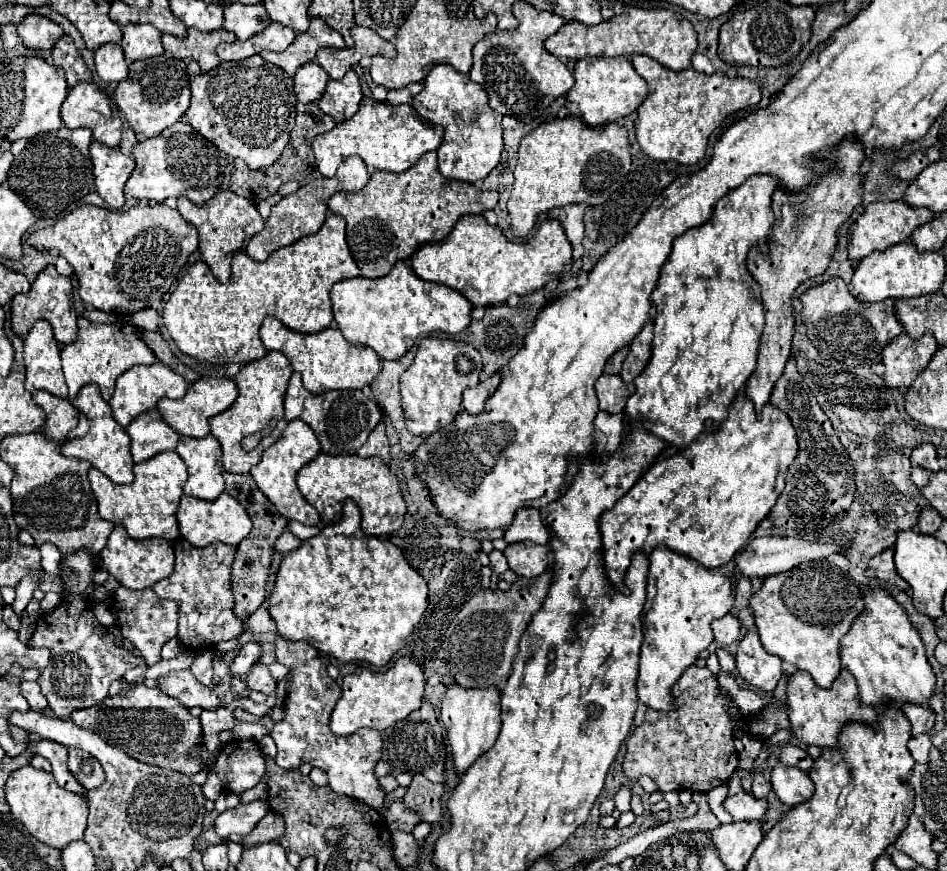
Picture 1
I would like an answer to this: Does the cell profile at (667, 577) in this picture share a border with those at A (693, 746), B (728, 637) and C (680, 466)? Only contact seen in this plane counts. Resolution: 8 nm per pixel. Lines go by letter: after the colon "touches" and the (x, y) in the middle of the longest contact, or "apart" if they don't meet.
A: touches (671, 694)
B: touches (711, 624)
C: touches (684, 555)

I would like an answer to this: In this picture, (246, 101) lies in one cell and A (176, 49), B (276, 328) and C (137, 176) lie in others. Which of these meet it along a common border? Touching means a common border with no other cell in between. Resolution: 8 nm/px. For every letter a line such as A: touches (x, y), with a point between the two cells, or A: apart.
A: touches (200, 67)
B: apart
C: touches (205, 138)

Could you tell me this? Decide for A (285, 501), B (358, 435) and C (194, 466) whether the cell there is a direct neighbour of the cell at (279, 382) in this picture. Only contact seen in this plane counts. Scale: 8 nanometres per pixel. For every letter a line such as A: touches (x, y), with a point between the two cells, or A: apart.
A: touches (268, 447)
B: touches (284, 397)
C: touches (220, 449)

